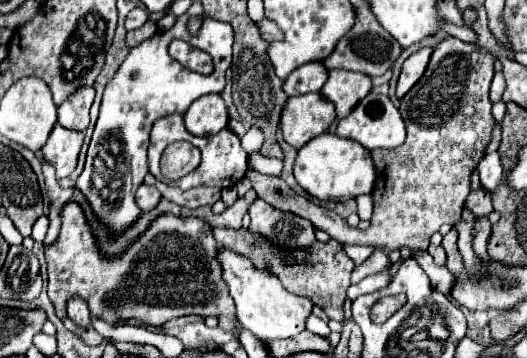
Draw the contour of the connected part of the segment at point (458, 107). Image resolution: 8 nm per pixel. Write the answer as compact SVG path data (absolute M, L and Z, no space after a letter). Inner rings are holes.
M455 37L443 39L429 61L429 67L425 69L423 77L411 87L411 91L401 99L401 115L407 125L407 139L401 147L393 149L373 149L373 163L377 169L377 183L373 189L373 217L371 225L365 231L357 227L347 227L344 218L337 215L335 211L329 211L321 205L311 203L307 197L297 195L281 177L269 177L261 175L253 169L247 171L247 179L251 181L253 189L257 195L273 205L279 211L291 211L299 217L309 219L317 229L323 229L329 233L335 241L339 243L349 243L349 245L371 245L371 247L387 247L387 249L399 249L399 247L409 247L411 251L415 249L427 249L429 247L429 237L439 231L443 223L457 225L461 221L461 209L463 203L469 195L469 175L473 167L479 163L483 157L483 151L491 139L491 129L493 129L493 115L491 115L491 101L489 101L489 83L493 79L493 55L487 49L481 49L475 43L463 43Z

